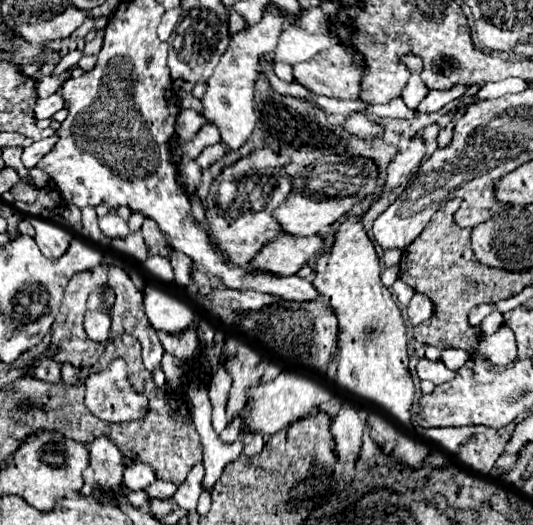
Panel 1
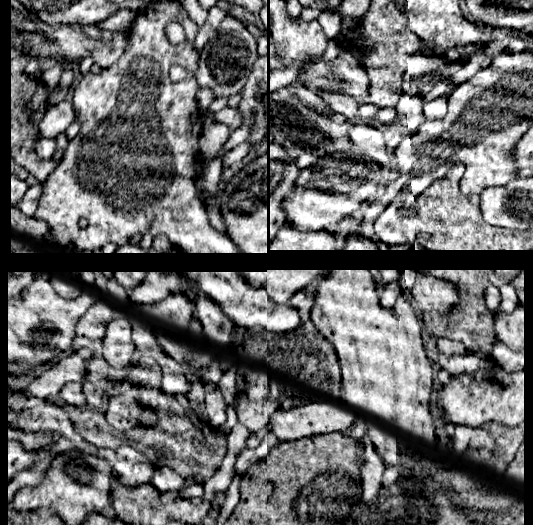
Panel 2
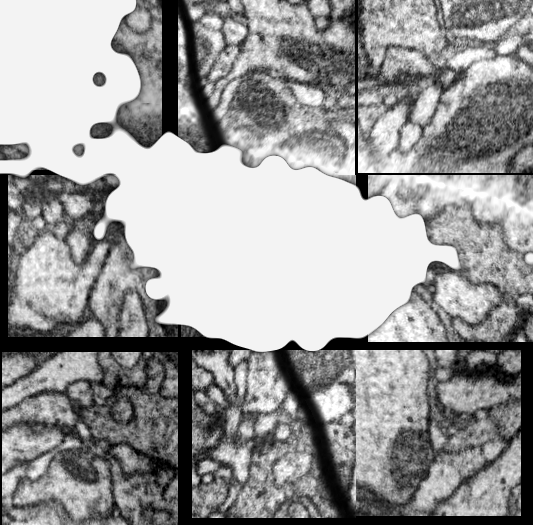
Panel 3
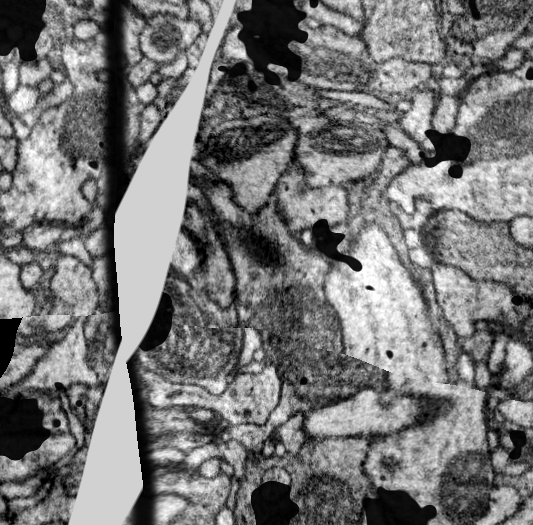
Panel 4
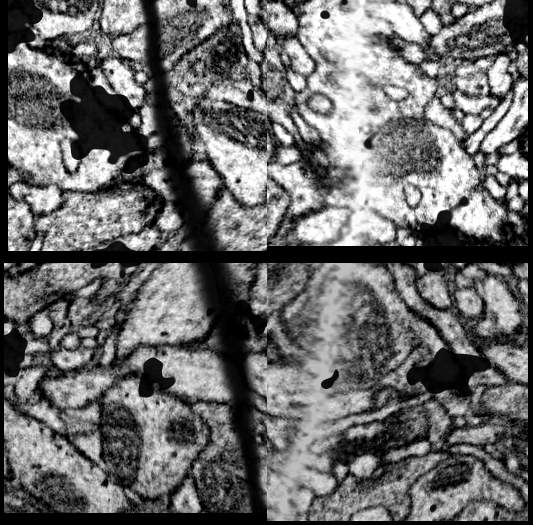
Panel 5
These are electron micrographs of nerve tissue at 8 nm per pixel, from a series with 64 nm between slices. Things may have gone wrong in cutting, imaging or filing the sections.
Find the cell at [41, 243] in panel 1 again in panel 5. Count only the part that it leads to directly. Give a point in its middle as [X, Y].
[469, 306]

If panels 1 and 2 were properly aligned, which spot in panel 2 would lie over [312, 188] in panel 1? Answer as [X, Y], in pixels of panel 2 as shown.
[309, 184]

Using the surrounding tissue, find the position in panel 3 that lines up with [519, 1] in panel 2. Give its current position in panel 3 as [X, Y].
[493, 9]

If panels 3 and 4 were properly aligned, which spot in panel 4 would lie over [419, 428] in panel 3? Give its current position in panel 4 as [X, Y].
[478, 449]

